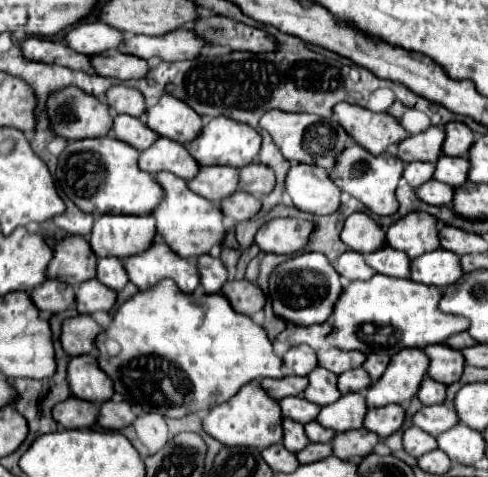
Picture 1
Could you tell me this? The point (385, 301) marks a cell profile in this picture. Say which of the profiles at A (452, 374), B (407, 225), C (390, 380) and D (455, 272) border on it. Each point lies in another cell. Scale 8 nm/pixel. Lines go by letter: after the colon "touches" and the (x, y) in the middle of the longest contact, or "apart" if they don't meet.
A: touches (434, 343)
B: apart
C: touches (405, 347)
D: touches (425, 284)

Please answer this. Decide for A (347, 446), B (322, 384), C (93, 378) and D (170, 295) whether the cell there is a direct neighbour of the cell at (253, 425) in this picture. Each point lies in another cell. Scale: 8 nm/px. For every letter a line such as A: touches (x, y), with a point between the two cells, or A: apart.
A: apart
B: apart
C: apart
D: touches (236, 393)

